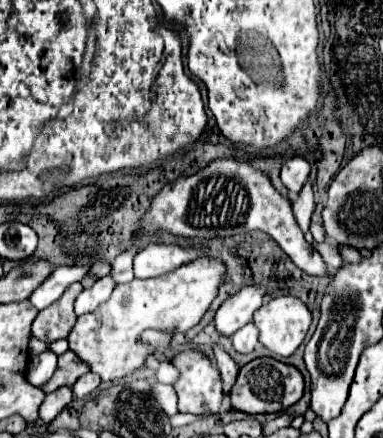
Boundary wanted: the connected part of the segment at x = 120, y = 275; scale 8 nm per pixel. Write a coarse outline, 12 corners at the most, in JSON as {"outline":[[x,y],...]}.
{"outline":[[136,247],[120,253],[112,263],[112,277],[118,283],[134,279],[132,261]]}

